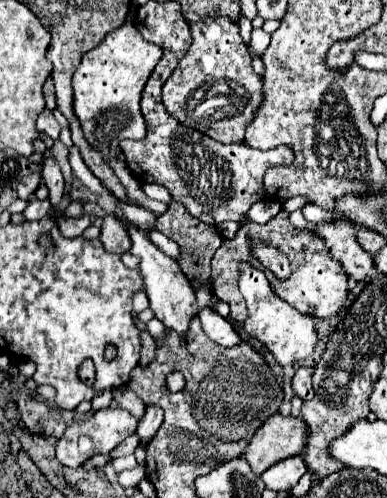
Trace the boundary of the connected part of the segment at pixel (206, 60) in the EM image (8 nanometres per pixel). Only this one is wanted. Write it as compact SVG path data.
M209 18L191 24L193 44L163 86L167 112L183 126L199 130L223 144L243 142L245 128L263 102L261 78L251 68L251 56L241 40L239 24L229 18Z

